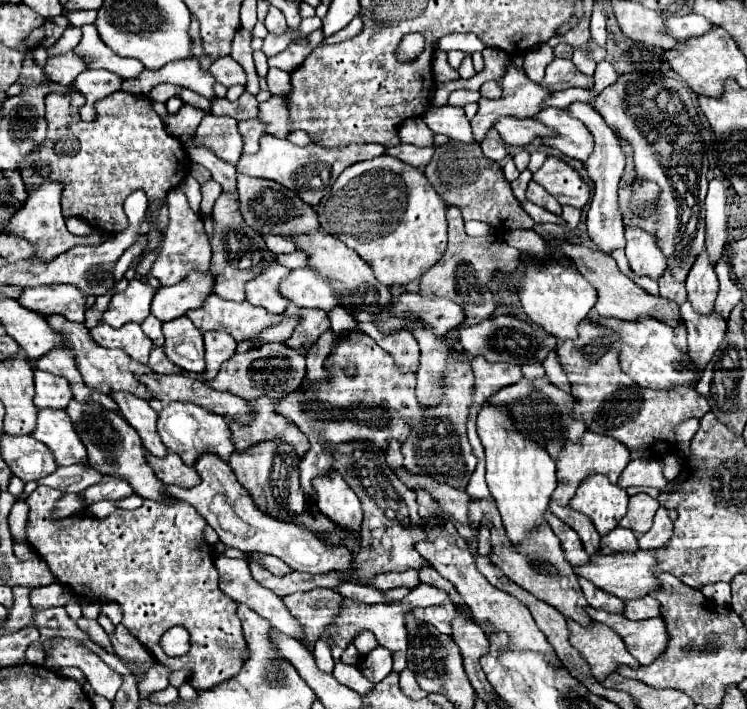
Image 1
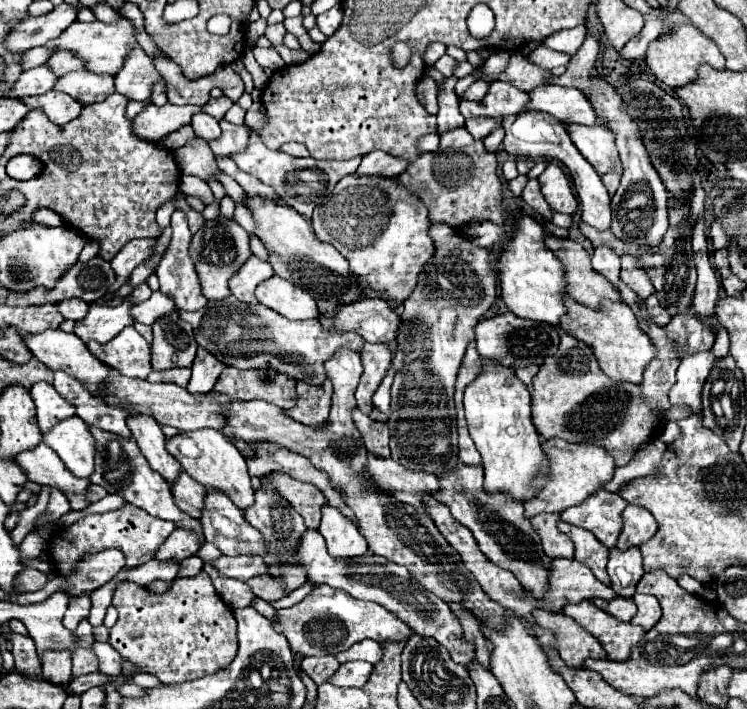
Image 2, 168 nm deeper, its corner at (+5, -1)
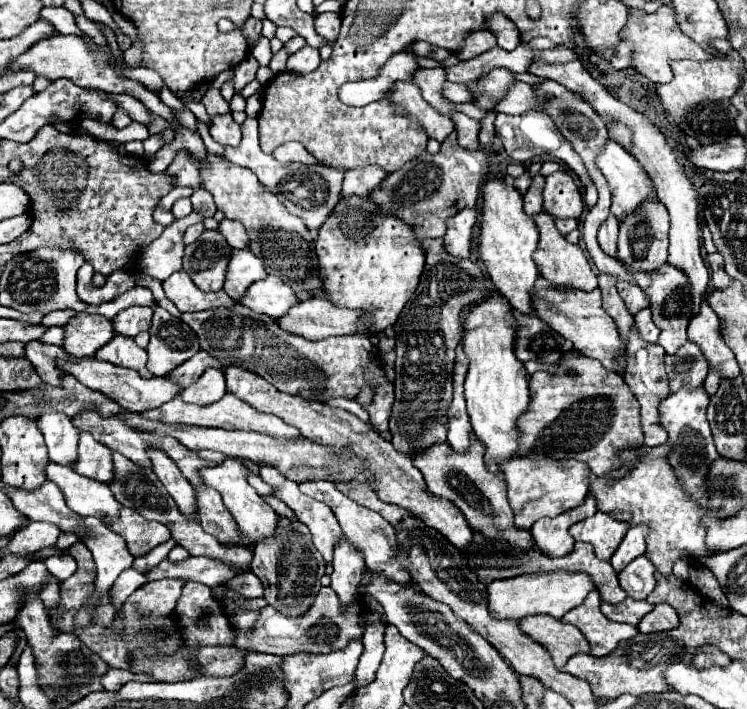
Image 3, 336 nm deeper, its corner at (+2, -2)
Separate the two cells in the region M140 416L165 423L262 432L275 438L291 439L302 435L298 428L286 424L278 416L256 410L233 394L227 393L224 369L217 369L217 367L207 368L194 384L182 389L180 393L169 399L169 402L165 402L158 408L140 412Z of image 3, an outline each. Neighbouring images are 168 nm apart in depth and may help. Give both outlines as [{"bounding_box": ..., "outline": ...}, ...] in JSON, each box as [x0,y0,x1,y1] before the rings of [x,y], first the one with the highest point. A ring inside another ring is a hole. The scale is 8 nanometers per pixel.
[{"bounding_box":[180,368,227,406],"outline":[[[207,368],[194,384],[180,393],[181,398],[188,403],[206,406],[218,402],[227,393],[224,369]]]},{"bounding_box":[140,393,302,439],"outline":[[[177,393],[172,399],[169,399],[169,402],[165,402],[165,404],[158,406],[158,408],[147,409],[144,412],[140,412],[140,416],[148,420],[157,420],[165,423],[223,428],[225,430],[262,432],[275,438],[291,439],[302,435],[295,426],[286,424],[281,418],[274,414],[266,414],[260,410],[256,410],[256,408],[239,400],[239,398],[236,398],[231,393],[226,393],[218,402],[212,402],[206,406],[185,402],[185,400],[181,398],[181,393]]]}]

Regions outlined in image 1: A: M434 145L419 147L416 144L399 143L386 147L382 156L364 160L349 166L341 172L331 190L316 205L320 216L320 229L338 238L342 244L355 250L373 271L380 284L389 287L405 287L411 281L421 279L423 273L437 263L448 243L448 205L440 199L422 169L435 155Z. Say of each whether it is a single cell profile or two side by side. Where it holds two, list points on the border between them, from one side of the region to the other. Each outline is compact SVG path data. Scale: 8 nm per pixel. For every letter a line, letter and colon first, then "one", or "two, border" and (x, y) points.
A: two, border (386, 153), (404, 162), (421, 169)

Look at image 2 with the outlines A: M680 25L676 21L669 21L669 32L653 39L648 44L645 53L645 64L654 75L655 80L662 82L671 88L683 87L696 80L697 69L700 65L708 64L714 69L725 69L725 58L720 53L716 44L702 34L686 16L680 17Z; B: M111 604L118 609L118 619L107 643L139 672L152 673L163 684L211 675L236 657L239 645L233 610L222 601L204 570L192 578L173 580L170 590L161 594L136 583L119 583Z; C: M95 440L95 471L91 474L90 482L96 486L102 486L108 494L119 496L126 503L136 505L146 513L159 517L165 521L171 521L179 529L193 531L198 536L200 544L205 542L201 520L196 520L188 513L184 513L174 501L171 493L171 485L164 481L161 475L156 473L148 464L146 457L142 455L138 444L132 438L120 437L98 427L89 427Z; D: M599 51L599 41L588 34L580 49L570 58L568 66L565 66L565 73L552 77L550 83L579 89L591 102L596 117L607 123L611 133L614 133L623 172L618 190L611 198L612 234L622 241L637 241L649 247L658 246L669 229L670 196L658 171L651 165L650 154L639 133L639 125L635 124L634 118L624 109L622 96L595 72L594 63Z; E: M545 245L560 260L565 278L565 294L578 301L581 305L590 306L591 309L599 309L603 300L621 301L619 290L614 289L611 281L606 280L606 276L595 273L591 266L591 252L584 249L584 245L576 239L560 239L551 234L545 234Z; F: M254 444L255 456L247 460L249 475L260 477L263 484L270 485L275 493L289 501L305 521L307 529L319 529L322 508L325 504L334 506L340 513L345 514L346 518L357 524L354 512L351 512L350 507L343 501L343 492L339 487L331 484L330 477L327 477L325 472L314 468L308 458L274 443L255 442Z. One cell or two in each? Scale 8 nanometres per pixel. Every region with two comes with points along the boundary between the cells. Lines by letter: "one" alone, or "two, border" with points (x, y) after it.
A: one
B: one
C: one
D: one
E: one
F: two, border (261, 478), (275, 471), (287, 473), (295, 479), (312, 484), (327, 503)

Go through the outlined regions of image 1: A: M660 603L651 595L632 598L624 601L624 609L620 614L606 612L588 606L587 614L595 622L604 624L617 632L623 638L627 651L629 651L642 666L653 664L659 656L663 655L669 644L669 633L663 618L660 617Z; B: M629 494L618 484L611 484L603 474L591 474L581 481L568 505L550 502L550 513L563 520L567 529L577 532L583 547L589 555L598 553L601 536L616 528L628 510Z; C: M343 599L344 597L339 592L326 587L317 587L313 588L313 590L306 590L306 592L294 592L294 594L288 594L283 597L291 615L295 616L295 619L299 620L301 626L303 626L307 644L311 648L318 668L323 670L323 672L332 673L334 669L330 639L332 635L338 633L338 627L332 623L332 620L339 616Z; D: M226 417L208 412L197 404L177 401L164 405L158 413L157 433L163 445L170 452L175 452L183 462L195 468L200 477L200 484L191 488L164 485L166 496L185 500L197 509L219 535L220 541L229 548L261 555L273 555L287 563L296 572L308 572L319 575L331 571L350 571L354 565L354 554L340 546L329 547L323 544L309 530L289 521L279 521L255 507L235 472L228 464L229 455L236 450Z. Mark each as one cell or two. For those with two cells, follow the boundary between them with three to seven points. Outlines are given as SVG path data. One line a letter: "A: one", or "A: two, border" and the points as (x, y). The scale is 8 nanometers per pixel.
A: two, border (621, 615), (625, 615), (631, 620), (659, 617)
B: two, border (567, 505), (585, 514), (591, 520), (600, 536)
C: two, border (332, 623), (319, 634), (312, 648)
D: two, border (227, 461), (211, 451), (205, 451), (193, 465)

